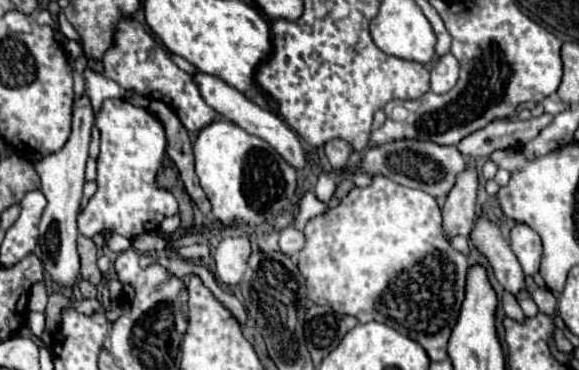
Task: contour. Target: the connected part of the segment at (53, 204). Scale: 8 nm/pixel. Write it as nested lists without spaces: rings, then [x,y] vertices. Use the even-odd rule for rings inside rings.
[[[84,93],[82,97],[74,99],[72,133],[70,133],[66,145],[60,151],[44,157],[42,161],[38,161],[34,165],[40,175],[40,183],[42,183],[40,189],[48,201],[48,205],[42,213],[42,219],[40,219],[40,241],[38,241],[40,253],[38,253],[38,257],[44,265],[44,269],[48,271],[48,275],[64,287],[72,287],[80,273],[80,259],[76,253],[76,237],[78,237],[76,217],[78,217],[78,207],[80,207],[80,199],[82,199],[84,169],[86,169],[86,161],[88,161],[92,127],[94,127],[94,111],[92,111],[90,99]]]

